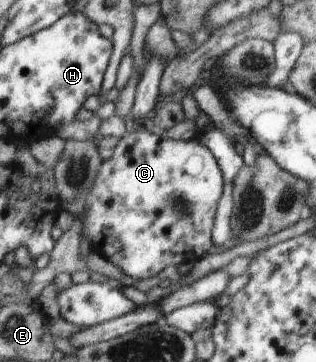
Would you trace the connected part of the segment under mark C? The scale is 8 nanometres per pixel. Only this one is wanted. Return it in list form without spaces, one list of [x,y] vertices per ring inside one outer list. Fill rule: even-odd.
[[[147,128],[124,135],[114,148],[112,156],[102,158],[92,190],[84,192],[72,202],[61,201],[61,210],[73,218],[83,220],[82,240],[89,242],[92,251],[97,251],[110,260],[126,276],[140,281],[156,276],[167,266],[199,261],[212,251],[212,218],[224,190],[222,178],[218,161],[210,149],[196,139],[161,138],[157,131],[150,132]],[[176,200],[184,204],[182,210],[174,206]]]

